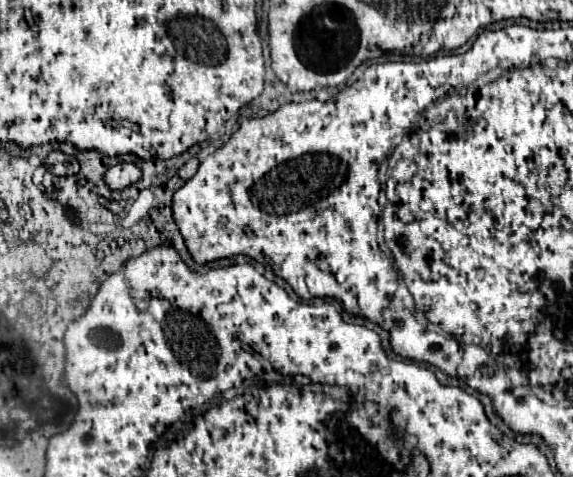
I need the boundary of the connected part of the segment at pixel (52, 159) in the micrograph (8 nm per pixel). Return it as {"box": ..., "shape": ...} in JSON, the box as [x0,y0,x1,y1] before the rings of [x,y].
{"box":[45,151,79,175],"shape":[[[51,151],[45,159],[45,167],[53,175],[75,175],[79,171],[79,163],[73,155],[65,155],[63,151]]]}

